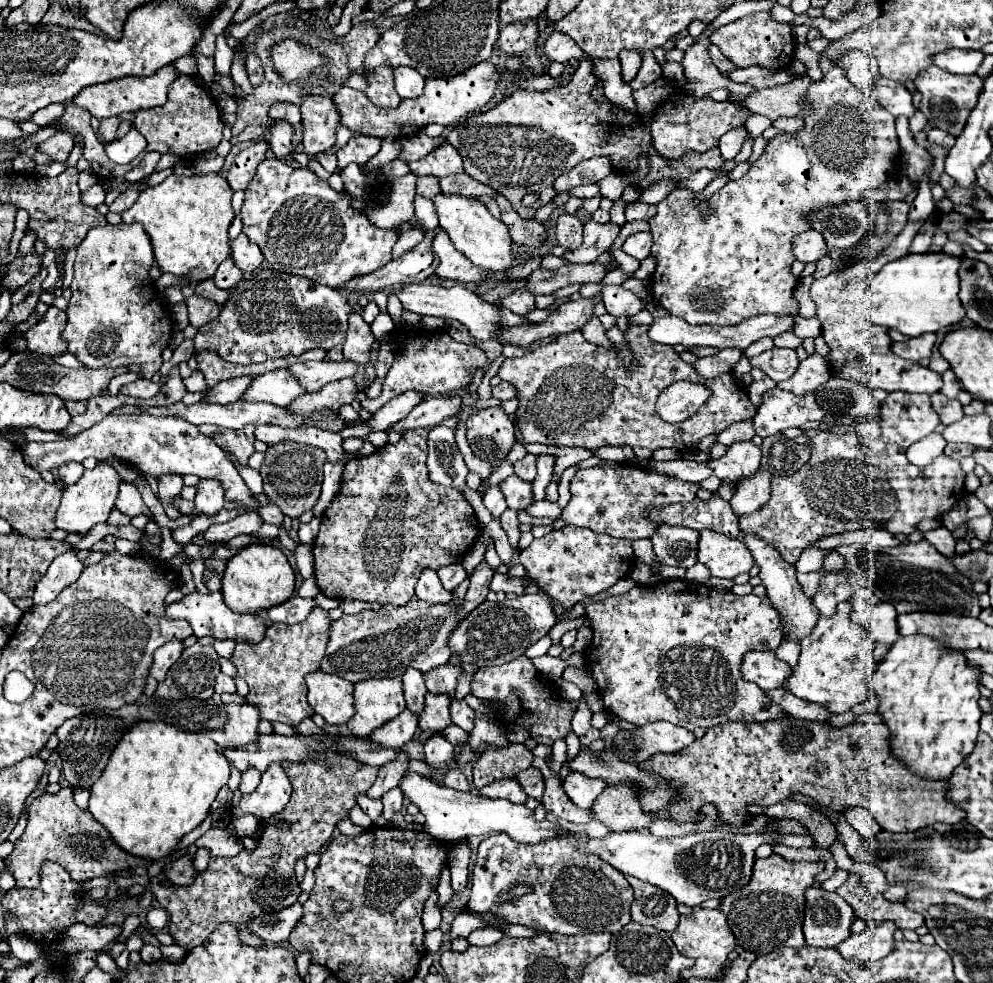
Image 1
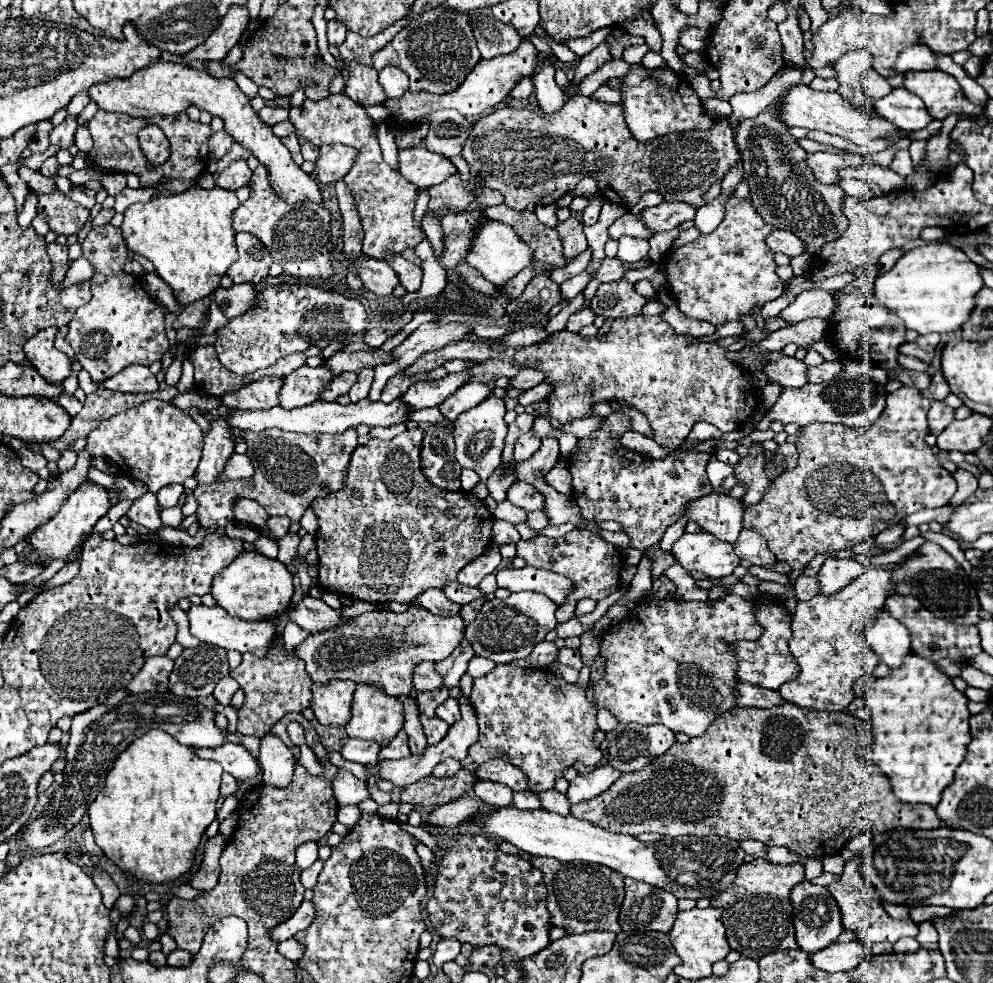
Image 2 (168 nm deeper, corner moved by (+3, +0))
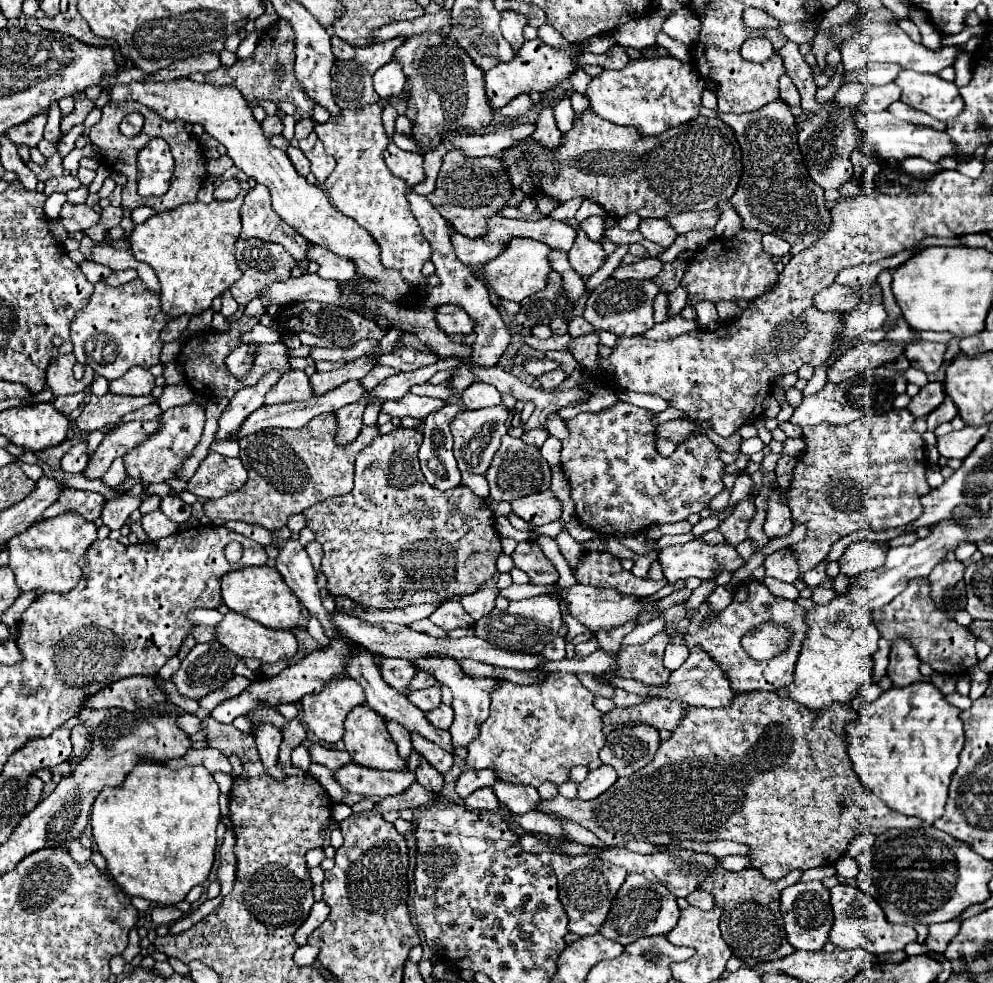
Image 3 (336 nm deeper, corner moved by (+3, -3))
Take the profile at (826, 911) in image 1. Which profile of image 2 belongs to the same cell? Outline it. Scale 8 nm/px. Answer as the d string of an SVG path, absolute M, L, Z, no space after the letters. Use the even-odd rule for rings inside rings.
M808 880L796 884L790 894L792 900L792 914L794 914L794 928L796 928L796 942L804 952L818 952L832 944L838 934L844 930L842 928L842 918L840 910L836 906L836 900L824 886L816 886Z

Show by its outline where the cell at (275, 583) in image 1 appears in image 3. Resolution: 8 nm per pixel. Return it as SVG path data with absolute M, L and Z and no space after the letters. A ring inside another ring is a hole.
M262 565L262 567L244 567L238 571L230 571L222 575L220 585L222 585L222 599L228 609L272 629L288 629L298 625L302 611L300 601L296 599L296 595L292 595L292 589L280 579L276 567Z

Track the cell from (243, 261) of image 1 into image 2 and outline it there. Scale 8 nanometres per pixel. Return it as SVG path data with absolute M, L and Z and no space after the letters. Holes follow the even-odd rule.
M236 234L238 246L238 262L228 268L228 276L234 284L260 284L268 280L268 270L274 258L270 256L268 248L252 234Z

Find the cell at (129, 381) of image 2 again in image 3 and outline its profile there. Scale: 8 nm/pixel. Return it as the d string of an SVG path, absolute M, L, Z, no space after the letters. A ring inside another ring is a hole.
M132 367L120 379L110 381L110 391L116 395L150 395L152 389L154 375L142 367Z

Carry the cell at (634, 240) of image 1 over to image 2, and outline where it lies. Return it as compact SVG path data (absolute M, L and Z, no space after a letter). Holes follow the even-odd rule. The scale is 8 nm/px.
M620 238L620 248L618 248L618 258L624 262L638 262L648 254L648 242L640 238Z

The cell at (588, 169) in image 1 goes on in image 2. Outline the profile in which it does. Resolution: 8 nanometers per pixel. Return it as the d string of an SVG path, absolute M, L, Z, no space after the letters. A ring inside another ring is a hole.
M582 178L574 189L576 196L590 197L592 194L596 194L596 192L598 192L596 180L592 180L592 178Z

